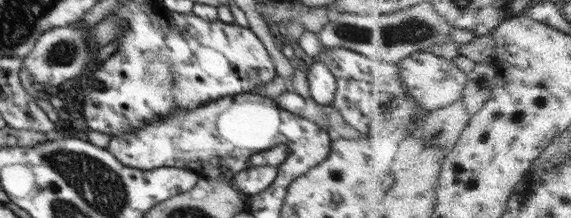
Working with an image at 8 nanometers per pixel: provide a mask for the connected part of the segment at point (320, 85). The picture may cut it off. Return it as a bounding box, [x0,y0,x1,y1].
[306,59,337,106]

